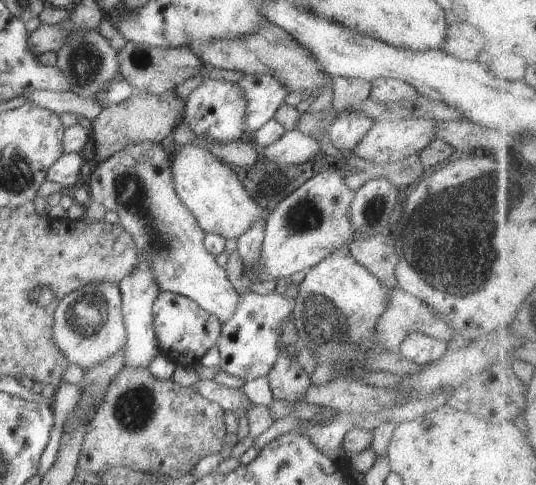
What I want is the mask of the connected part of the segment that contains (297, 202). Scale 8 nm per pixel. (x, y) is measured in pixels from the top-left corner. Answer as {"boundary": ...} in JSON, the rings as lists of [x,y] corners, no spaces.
{"boundary":[[[321,168],[267,214],[260,260],[255,267],[243,272],[244,282],[278,281],[301,270],[309,272],[327,255],[341,252],[343,246],[354,241],[356,230],[348,215],[354,190],[346,183],[345,177],[343,168]]]}

